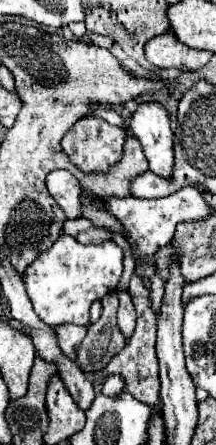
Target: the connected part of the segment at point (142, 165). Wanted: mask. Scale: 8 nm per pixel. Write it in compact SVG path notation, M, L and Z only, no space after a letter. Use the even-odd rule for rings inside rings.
M128 133L128 141L124 141L122 159L108 171L108 173L86 173L82 187L96 197L128 197L130 195L130 181L138 175L148 171L148 161L142 151L138 151L138 141L132 133Z

